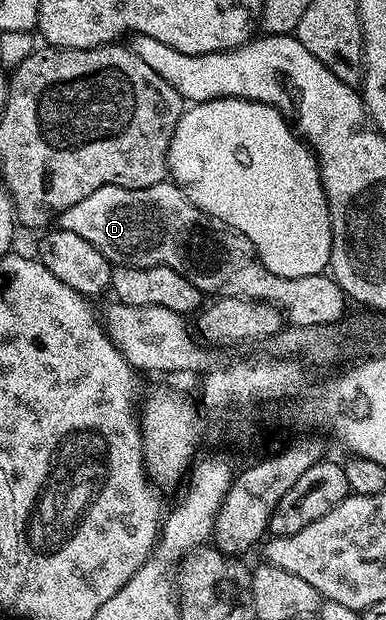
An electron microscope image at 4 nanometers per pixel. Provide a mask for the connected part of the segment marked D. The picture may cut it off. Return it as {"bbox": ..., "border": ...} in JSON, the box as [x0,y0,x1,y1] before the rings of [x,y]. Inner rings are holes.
{"bbox":[57,179,349,327],"border":[[[168,179],[161,183],[153,183],[153,187],[141,187],[140,189],[126,189],[116,185],[102,185],[93,191],[93,195],[85,195],[81,203],[75,203],[69,207],[69,211],[59,214],[57,218],[58,228],[65,231],[73,231],[75,235],[81,235],[83,239],[89,239],[101,255],[111,262],[112,266],[128,265],[129,267],[169,267],[177,271],[193,287],[197,287],[212,298],[217,297],[244,297],[245,299],[257,299],[270,305],[275,305],[283,314],[287,325],[297,327],[313,327],[314,325],[335,325],[338,317],[349,306],[349,298],[343,292],[343,288],[335,282],[335,278],[326,272],[317,275],[305,275],[297,279],[289,279],[281,275],[273,275],[260,259],[259,252],[254,241],[251,241],[241,231],[237,231],[228,225],[208,223],[207,214],[202,213],[179,190],[174,181]]]}

